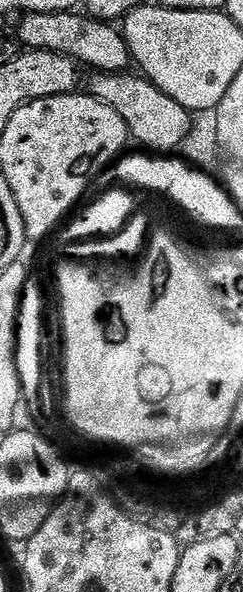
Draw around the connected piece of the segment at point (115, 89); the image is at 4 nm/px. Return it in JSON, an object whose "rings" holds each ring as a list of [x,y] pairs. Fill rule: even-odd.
{"rings":[[[133,71],[94,72],[92,76],[93,78],[90,79],[89,86],[87,86],[89,96],[107,103],[107,107],[111,107],[121,116],[123,123],[127,123],[130,138],[141,144],[138,146],[157,155],[169,155],[179,149],[189,130],[193,128],[194,118],[189,110],[183,108],[179,103],[175,103],[175,99],[171,99],[171,95],[167,95],[159,87],[155,87],[155,83],[151,83],[148,77],[138,75]]]}

